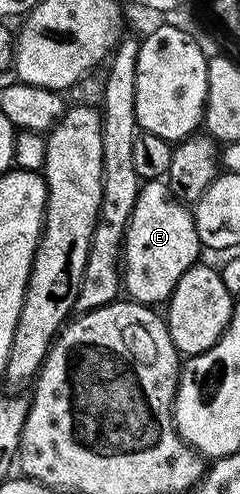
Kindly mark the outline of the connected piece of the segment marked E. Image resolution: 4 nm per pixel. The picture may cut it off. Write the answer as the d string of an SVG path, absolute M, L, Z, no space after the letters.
M166 180L143 181L133 215L123 233L122 292L142 305L162 306L177 287L177 279L200 260L199 253L201 246L194 212L171 194Z

